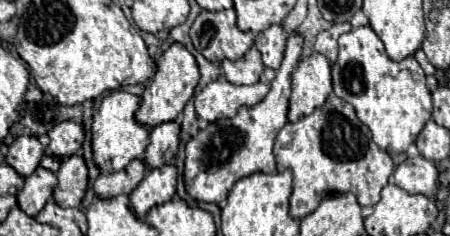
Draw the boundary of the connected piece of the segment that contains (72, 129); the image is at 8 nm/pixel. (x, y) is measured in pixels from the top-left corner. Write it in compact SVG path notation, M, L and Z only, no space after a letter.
M62 121L52 131L48 131L50 143L46 153L58 159L66 159L74 155L84 143L84 127L80 121Z

